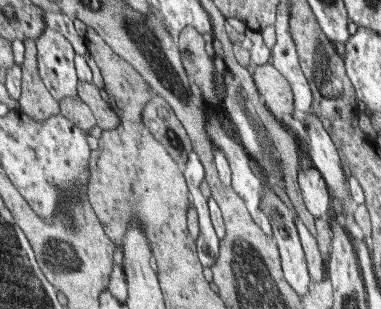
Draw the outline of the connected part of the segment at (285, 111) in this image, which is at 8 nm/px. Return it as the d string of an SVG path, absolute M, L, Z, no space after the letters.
M269 63L257 65L253 76L259 94L264 98L266 108L272 112L278 123L288 130L284 124L284 116L293 114L295 98L292 98L292 90L286 79L279 69Z

